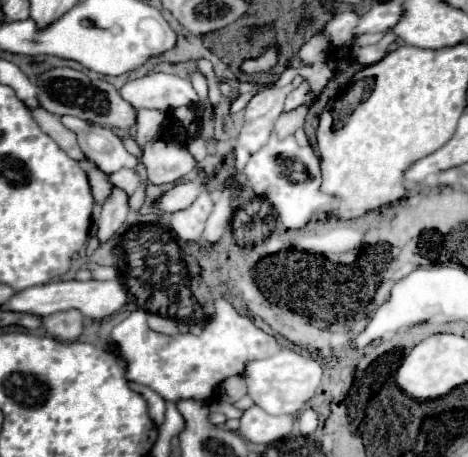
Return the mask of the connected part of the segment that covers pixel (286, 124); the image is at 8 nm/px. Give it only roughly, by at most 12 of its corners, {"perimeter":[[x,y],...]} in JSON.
{"perimeter":[[307,108],[281,114],[275,122],[279,136],[303,126]]}

